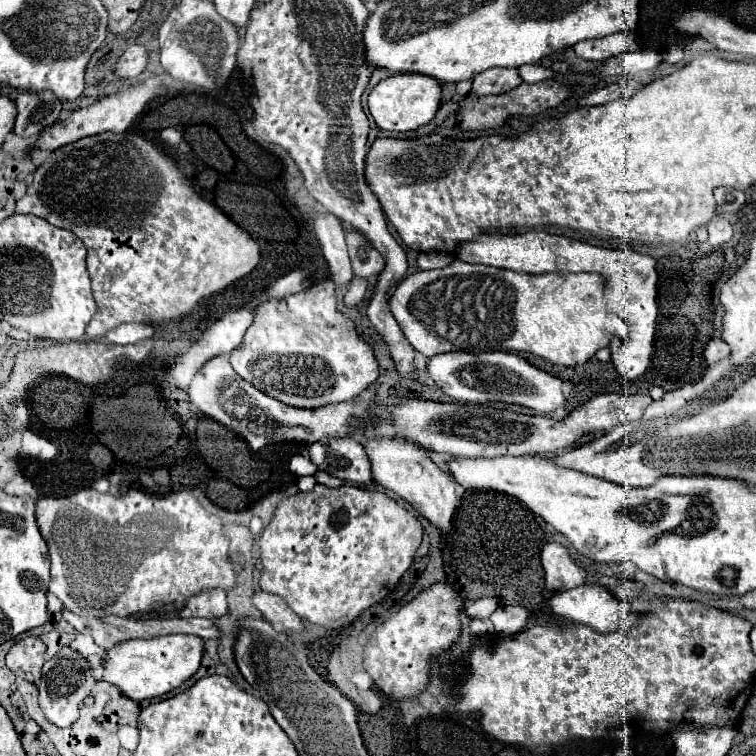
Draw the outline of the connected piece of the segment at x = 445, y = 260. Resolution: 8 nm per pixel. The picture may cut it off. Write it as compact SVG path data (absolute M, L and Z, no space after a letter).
M419 255L417 265L419 269L439 269L453 261L453 255Z

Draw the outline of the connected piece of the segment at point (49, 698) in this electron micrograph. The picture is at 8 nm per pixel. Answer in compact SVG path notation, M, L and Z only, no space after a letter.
M65 645L53 659L45 661L45 665L43 665L43 677L41 677L41 685L39 685L39 707L43 709L45 717L53 725L69 727L77 721L79 707L83 705L85 697L91 695L91 689L95 683L97 683L97 679L91 673L89 661L83 659L83 655L79 655L79 651L73 651L71 647Z

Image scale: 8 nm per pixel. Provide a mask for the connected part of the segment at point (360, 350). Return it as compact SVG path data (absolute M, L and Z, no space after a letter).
M333 281L317 283L281 301L263 303L243 343L229 353L235 373L269 397L303 409L349 401L379 375L371 347L359 339L355 323L337 311Z

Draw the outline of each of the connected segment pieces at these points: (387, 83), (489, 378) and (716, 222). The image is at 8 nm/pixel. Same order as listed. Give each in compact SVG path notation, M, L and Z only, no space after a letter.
M389 75L369 93L369 113L379 129L409 131L429 123L441 105L441 83L429 75Z
M465 351L441 353L429 359L427 373L443 393L461 403L515 403L525 405L537 413L553 413L565 403L561 393L561 379L551 377L549 373L529 365L523 357L507 351L489 351L479 355Z
M715 213L715 217L707 223L707 231L711 245L723 245L733 237L733 225L719 213Z

